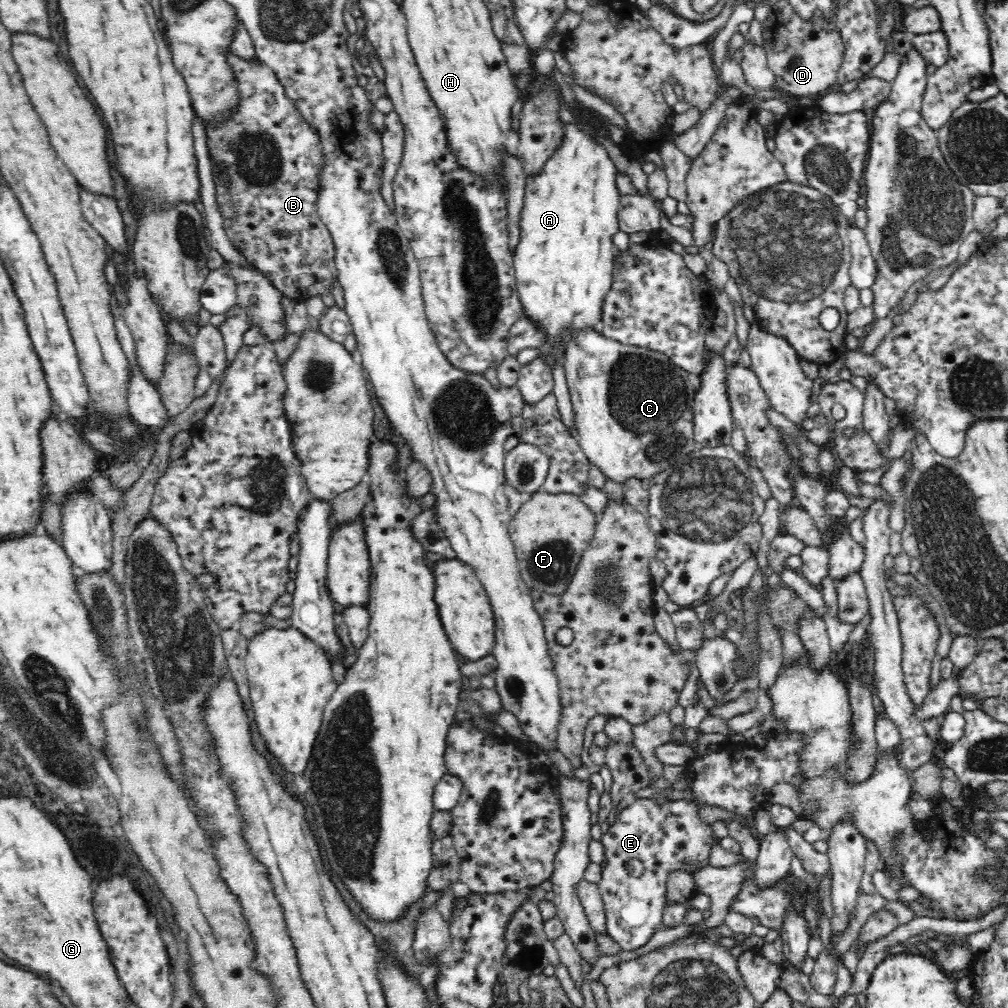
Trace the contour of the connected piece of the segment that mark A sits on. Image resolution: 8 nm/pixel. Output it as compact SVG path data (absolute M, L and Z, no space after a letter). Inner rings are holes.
M576 125L568 126L569 135L566 136L566 142L557 148L552 156L546 162L544 162L540 172L538 173L526 173L526 183L524 186L524 208L522 208L521 220L520 220L520 239L516 248L514 248L513 263L515 267L515 282L517 284L517 291L520 304L522 305L522 312L524 318L530 321L534 330L538 331L540 337L539 354L536 357L538 362L546 364L546 368L552 370L556 364L565 366L566 360L568 360L568 350L571 345L577 345L581 342L586 331L600 330L602 327L602 315L603 306L605 303L606 295L609 294L609 290L613 285L613 264L614 256L616 254L616 246L612 241L612 236L619 231L618 216L621 215L619 190L616 186L616 175L614 175L614 163L606 149L602 145L599 145L590 134L586 133Z

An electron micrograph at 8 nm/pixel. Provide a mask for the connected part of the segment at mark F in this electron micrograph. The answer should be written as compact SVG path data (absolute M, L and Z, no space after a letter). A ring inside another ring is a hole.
M540 490L526 498L508 523L508 533L515 549L517 568L527 587L554 596L568 592L578 572L578 562L593 540L597 523L579 496Z

